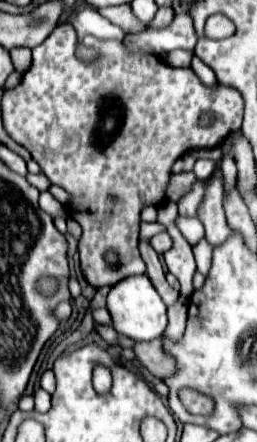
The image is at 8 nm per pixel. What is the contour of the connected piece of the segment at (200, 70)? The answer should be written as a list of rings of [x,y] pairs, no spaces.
[[[192,57],[192,69],[194,69],[194,73],[200,77],[202,83],[206,83],[206,85],[216,85],[216,77],[214,77],[212,69],[206,67],[204,63],[200,63],[198,57]]]

